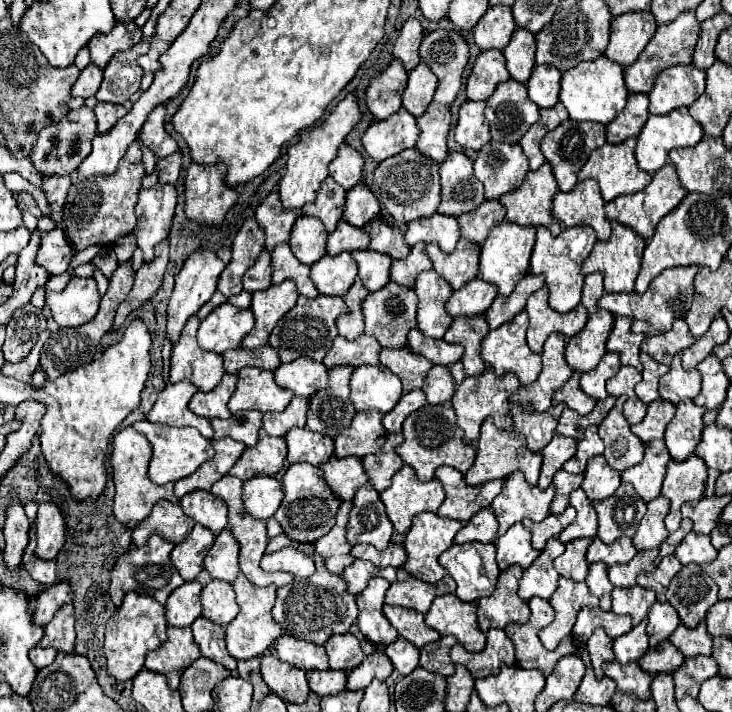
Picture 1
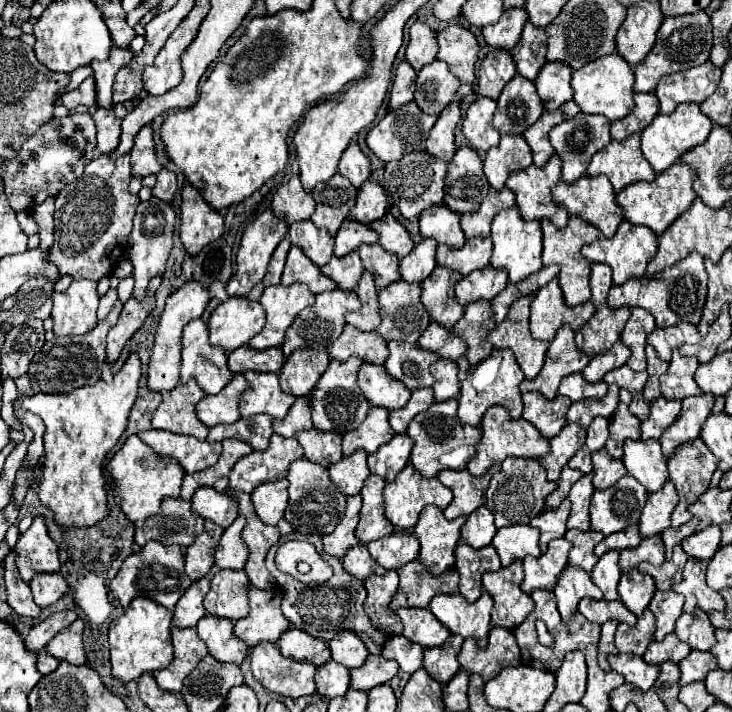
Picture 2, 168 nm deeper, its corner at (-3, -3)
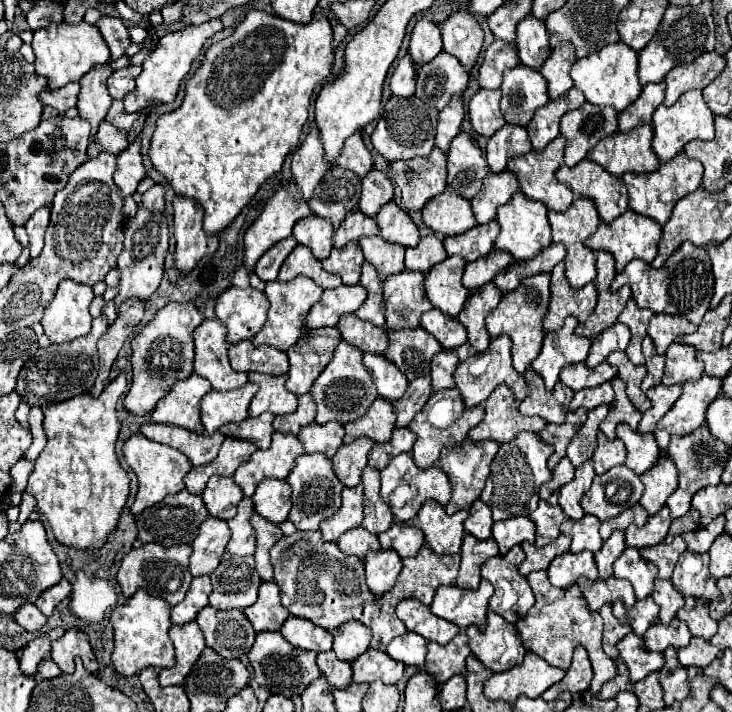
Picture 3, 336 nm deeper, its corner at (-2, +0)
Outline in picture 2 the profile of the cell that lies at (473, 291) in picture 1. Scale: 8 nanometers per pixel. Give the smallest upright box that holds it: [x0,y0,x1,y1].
[455,267,507,305]

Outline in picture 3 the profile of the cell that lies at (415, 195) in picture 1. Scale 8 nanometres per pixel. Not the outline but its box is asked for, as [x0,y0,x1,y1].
[390,148,446,210]

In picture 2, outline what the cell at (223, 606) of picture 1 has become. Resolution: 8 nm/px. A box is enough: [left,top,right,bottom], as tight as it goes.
[205,571,247,621]

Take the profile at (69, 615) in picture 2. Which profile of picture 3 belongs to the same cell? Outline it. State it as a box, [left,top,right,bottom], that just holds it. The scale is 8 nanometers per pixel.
[20,628,64,676]

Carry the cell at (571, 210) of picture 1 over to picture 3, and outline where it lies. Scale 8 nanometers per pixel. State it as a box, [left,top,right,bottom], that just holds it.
[556,158,628,222]

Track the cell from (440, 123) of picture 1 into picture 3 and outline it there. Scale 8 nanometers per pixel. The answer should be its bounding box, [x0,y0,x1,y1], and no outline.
[436,94,464,152]

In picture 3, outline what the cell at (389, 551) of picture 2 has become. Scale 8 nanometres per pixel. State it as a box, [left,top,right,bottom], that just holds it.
[378,522,424,558]

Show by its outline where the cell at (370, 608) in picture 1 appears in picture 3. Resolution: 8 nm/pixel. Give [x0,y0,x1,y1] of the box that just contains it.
[364,550,402,596]

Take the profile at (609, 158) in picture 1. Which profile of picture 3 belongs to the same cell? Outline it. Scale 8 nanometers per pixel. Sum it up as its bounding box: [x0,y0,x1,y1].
[588,124,660,176]

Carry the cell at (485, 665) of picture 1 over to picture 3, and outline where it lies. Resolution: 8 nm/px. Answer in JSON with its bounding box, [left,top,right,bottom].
[466,612,526,672]

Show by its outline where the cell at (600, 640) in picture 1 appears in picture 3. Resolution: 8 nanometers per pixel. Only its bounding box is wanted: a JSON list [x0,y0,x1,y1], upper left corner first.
[600,604,632,660]

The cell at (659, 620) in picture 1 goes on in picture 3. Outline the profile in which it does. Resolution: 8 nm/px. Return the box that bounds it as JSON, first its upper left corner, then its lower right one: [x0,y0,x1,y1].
[652,580,684,624]

